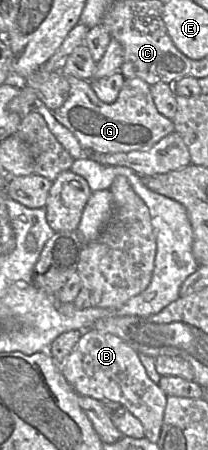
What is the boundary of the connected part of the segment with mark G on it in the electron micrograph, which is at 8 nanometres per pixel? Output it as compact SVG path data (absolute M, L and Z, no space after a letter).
M65 77L70 87L69 96L53 115L58 123L74 135L84 150L84 155L146 151L174 132L173 122L158 113L150 86L144 81L125 79L117 99L106 104L96 97L90 81Z

